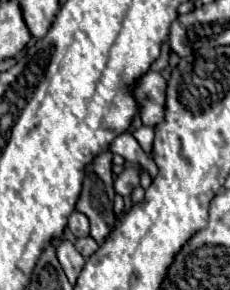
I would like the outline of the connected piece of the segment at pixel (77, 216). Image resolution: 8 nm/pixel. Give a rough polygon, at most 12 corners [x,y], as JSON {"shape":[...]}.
{"shape":[[80,211],[68,217],[68,229],[76,237],[90,231],[88,217]]}

